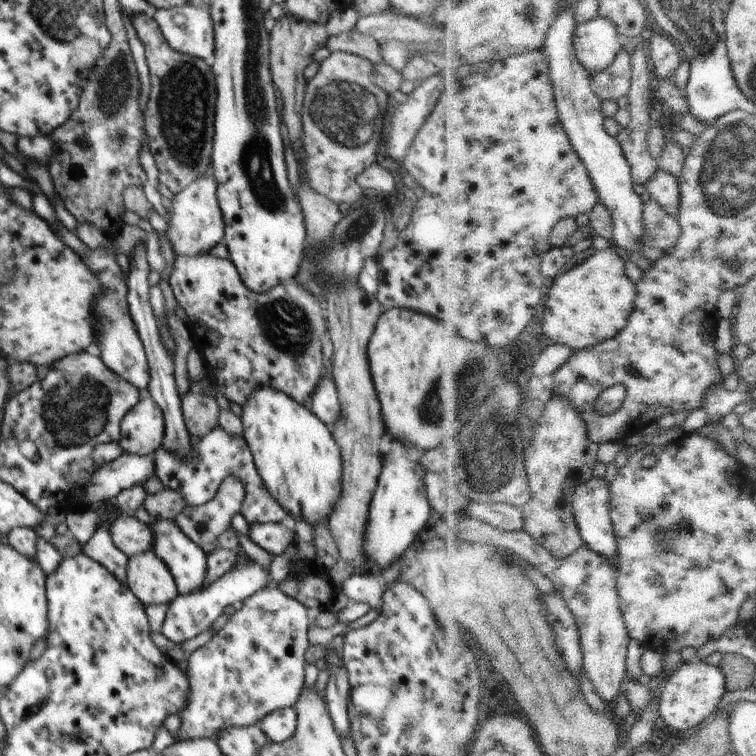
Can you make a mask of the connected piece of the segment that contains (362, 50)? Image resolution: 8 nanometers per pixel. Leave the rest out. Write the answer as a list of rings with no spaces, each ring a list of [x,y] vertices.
[[[350,31],[348,33],[333,34],[328,36],[327,48],[330,52],[342,51],[352,53],[360,58],[365,58],[374,63],[382,63],[380,54],[380,42],[368,34],[359,34]]]

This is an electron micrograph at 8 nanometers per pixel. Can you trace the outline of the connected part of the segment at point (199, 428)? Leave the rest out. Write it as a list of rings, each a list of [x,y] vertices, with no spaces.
[[[189,391],[182,396],[181,406],[184,422],[191,437],[202,438],[219,427],[220,406],[214,397]]]

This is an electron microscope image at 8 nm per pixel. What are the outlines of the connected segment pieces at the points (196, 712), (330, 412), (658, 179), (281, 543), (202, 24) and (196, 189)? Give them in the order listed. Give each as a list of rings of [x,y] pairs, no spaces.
[[[270,580],[264,588],[256,592],[256,594],[245,598],[237,606],[237,611],[224,625],[224,628],[222,628],[218,634],[213,634],[212,638],[204,644],[204,646],[201,646],[192,652],[187,659],[188,666],[186,666],[186,668],[188,669],[186,672],[188,674],[188,682],[190,682],[190,686],[188,686],[188,708],[184,708],[184,712],[180,712],[179,714],[180,730],[178,730],[177,734],[178,740],[184,741],[196,738],[210,738],[216,741],[218,734],[220,734],[222,730],[226,730],[226,728],[258,725],[260,720],[267,714],[270,714],[270,712],[280,710],[281,708],[295,706],[304,686],[304,667],[307,665],[307,662],[304,660],[304,654],[309,645],[306,634],[308,634],[308,627],[311,622],[308,621],[306,610],[307,607],[305,605],[298,600],[294,600],[294,598],[288,596],[288,594],[284,594],[272,580]]]
[[[327,373],[320,378],[316,390],[310,396],[310,410],[330,428],[340,418],[340,400],[334,380],[328,378]]]
[[[664,170],[658,174],[650,184],[645,187],[652,199],[656,199],[668,211],[668,214],[678,217],[680,204],[682,204],[682,191],[679,177]]]
[[[282,523],[249,524],[248,534],[255,544],[267,550],[272,556],[282,554],[297,539],[295,531]]]
[[[192,5],[155,9],[153,19],[168,44],[188,56],[201,58],[212,66],[215,60],[215,28],[210,12]]]
[[[209,169],[198,176],[196,182],[188,184],[182,192],[176,193],[168,213],[166,232],[176,258],[178,256],[204,256],[224,240],[224,218],[217,199],[217,184]]]

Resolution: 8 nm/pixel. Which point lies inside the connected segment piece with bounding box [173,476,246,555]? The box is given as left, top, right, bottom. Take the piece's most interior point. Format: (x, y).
(203, 524)

